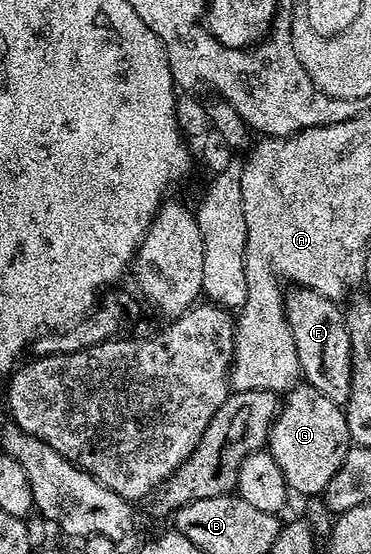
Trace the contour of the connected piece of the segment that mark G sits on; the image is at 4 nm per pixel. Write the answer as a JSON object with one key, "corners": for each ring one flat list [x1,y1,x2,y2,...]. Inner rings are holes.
{"corners":[[298,383,285,394,284,400,281,402,277,416,270,427,268,451,272,455,272,459,276,459,280,471,284,475,287,490,294,492,295,489,298,493,322,495,325,494,332,475,336,475,336,471,346,460,348,449,345,449,342,444,347,444,349,441,350,432,343,406,337,401,320,395,320,391,316,391,311,385]]}

